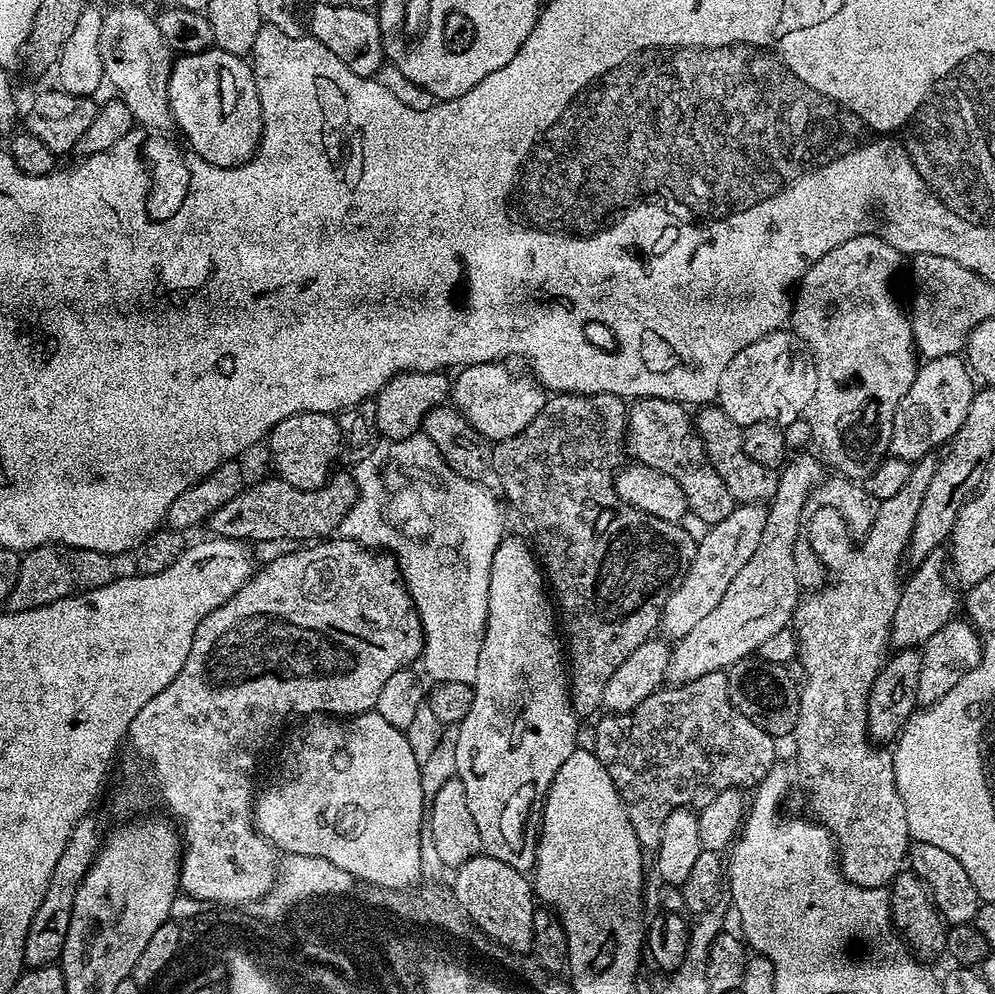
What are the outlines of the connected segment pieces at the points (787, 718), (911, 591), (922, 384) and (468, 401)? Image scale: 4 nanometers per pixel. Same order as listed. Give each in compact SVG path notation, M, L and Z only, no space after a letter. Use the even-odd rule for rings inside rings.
M749 658L734 662L726 670L728 674L728 689L730 702L750 722L762 726L774 738L781 738L795 733L798 722L798 706L800 705L800 690L797 681L792 681L789 669L783 664L766 662L759 658Z
M938 547L924 561L911 569L912 577L903 581L898 598L898 610L894 610L892 629L888 635L888 643L893 649L919 649L948 620L953 619L955 608L958 608L957 589L946 571L946 552ZM945 572L945 573L944 573ZM949 580L949 581L948 581ZM953 588L953 589L952 589Z
M959 355L934 358L925 365L925 368L924 365L917 367L910 390L906 390L906 394L898 402L890 438L891 455L909 462L918 461L933 450L947 445L958 426L962 426L974 395L973 373Z
M504 362L470 364L461 367L450 384L451 403L464 415L466 422L478 430L478 434L493 442L522 434L522 430L538 418L546 399L545 389L535 376L511 372L508 366Z

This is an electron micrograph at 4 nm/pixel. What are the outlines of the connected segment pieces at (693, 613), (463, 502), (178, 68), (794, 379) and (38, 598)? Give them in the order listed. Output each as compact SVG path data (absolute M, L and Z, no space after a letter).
M737 504L727 518L709 527L708 533L696 545L694 558L687 561L686 571L664 597L658 628L661 633L665 632L663 635L669 641L675 642L690 634L690 630L694 630L694 626L698 626L698 622L722 602L722 594L726 594L730 582L738 578L738 570L742 570L742 566L750 562L754 550L758 550L767 513L764 504Z
M417 434L410 438L401 440L381 439L370 450L370 458L362 458L351 469L352 477L356 480L356 501L350 506L350 512L346 518L342 518L338 532L345 540L353 540L363 546L373 550L383 550L391 554L400 568L400 574L404 578L404 585L408 588L408 593L412 596L412 604L416 608L416 613L420 619L420 625L424 631L424 650L422 653L422 664L424 660L423 675L429 676L429 681L445 680L446 682L462 682L463 684L475 684L478 674L478 658L482 650L482 642L486 634L488 625L488 591L490 590L490 566L494 562L494 550L498 550L501 540L506 535L504 529L504 516L500 513L501 501L492 497L493 493L482 484L476 484L472 480L462 478L455 470L448 465L438 454L438 446L427 443L423 435Z
M215 46L205 52L189 52L175 57L168 101L173 125L188 139L190 147L199 159L210 162L214 168L237 168L256 155L262 134L262 114L258 102L258 86L254 82L252 65L245 57L235 56Z
M777 330L738 350L730 366L726 366L716 400L718 407L730 414L730 418L734 418L734 422L741 428L748 428L754 422L785 426L805 415L812 398L813 385L809 373L807 376L804 372L792 369L792 344L794 336L791 331Z
M43 544L23 553L20 557L18 578L14 590L10 590L6 608L10 612L34 610L58 602L62 598L77 596L98 586L106 586L114 579L110 570L110 556L98 550L82 550L65 544Z

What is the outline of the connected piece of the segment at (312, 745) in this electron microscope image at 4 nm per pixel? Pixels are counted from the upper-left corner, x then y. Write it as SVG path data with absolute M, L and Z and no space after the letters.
M363 712L362 714L358 714L357 716L350 716L347 718L341 718L338 716L334 716L331 714L308 714L303 717L304 720L300 725L297 726L296 729L293 730L292 733L288 736L288 741L285 742L284 745L280 748L280 769L276 772L276 777L273 778L272 784L268 784L264 789L257 791L254 796L254 803L250 808L250 815L252 817L252 822L256 826L257 832L260 833L261 836L264 837L265 840L268 841L269 844L272 845L273 848L279 850L281 853L287 855L313 855L317 858L324 858L327 862L332 862L334 866L338 867L339 870L350 873L355 877L357 881L363 882L365 884L373 884L378 887L386 887L386 888L398 888L398 889L406 889L409 886L415 885L417 883L418 877L420 876L420 868L419 868L419 852L420 847L422 845L422 839L420 839L420 832L422 836L422 823L424 820L424 805L425 796L422 790L422 784L420 782L420 770L421 764L416 761L414 758L414 754L410 751L410 744L408 742L408 737L405 735L403 731L399 728L395 728L394 726L390 726L390 722L386 722L386 718L382 718L382 714L378 714L377 712Z

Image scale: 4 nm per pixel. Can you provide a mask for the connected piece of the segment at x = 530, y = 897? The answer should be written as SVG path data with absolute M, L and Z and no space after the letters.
M483 854L471 856L460 868L455 869L454 876L456 881L451 882L450 889L477 928L498 944L527 953L532 947L532 916L538 907L529 877L514 870L514 866L506 866L506 862L498 862L498 858Z

